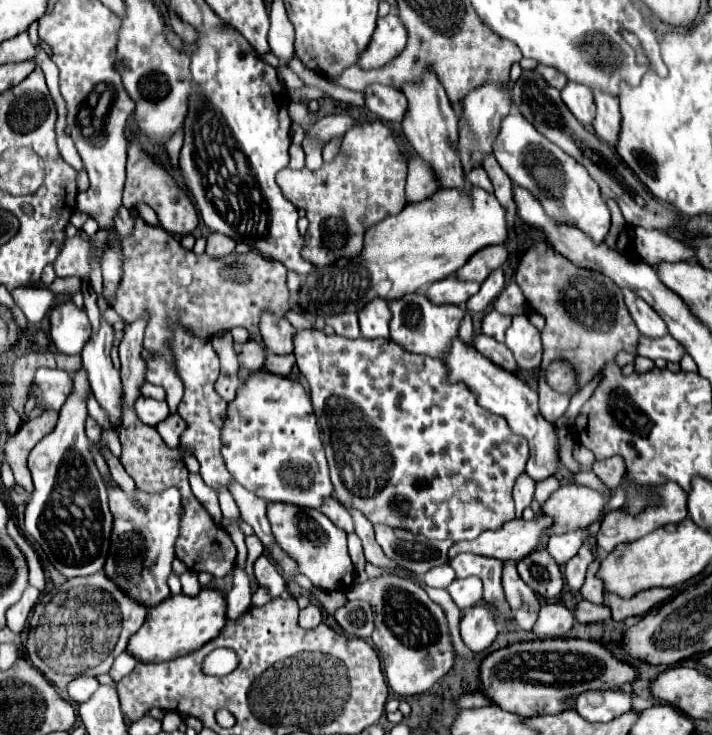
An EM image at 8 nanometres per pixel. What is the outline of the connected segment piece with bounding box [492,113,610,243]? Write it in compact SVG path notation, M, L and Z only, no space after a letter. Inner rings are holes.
M510 113L502 119L500 131L492 143L492 151L508 177L516 185L534 193L552 219L582 229L596 243L604 241L604 235L610 229L610 211L596 181L576 159L540 135L540 131L536 131L536 127L532 127L532 123L528 123L520 113Z

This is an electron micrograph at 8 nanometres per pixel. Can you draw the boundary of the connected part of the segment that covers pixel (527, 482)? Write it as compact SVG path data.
M522 473L518 479L516 479L516 485L514 485L514 491L512 491L512 497L516 501L516 517L522 517L522 511L526 507L530 507L532 503L532 497L534 497L534 481Z

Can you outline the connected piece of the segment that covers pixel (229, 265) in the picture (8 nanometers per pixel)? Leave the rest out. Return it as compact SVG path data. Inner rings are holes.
M130 211L130 217L134 221L134 231L130 235L116 235L116 241L122 249L122 279L116 289L116 295L110 299L110 307L126 321L132 323L140 317L140 313L146 309L149 313L147 330L145 330L143 347L152 354L146 361L146 381L164 387L166 391L166 403L170 407L170 413L176 411L180 399L182 399L182 381L178 379L176 371L172 369L170 361L170 348L166 345L170 337L170 323L180 321L186 325L192 333L198 337L210 339L218 331L230 331L232 327L246 327L252 335L258 333L258 317L264 307L268 307L272 313L282 317L288 311L288 287L286 287L286 267L278 261L264 259L262 255L256 255L254 251L246 255L228 255L222 259L210 259L206 253L198 255L194 251L188 251L176 241L170 233L166 233L162 227L152 227L144 219L140 219L134 211Z

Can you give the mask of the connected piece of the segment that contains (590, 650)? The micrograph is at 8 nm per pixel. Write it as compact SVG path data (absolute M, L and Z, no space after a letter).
M572 637L514 643L490 653L480 665L482 693L504 711L522 717L556 715L560 711L568 711L572 709L576 695L590 689L620 689L624 683L636 681L636 677L638 669L614 657L604 645Z

